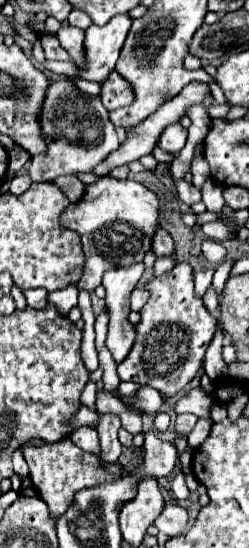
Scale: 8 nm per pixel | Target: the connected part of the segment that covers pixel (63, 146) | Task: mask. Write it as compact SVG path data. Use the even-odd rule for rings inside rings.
M52 81L44 97L40 111L42 137L46 141L46 153L32 157L30 177L32 181L54 181L60 175L78 175L92 173L110 153L114 153L120 143L116 129L108 119L108 111L102 105L100 97L82 93L70 81Z

